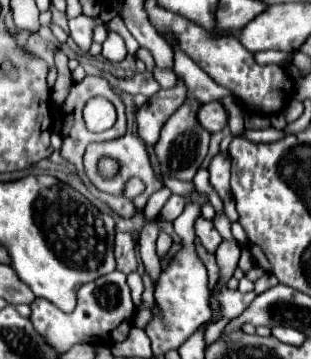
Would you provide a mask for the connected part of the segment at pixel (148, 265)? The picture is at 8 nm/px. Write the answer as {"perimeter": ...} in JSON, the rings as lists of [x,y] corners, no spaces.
{"perimeter":[[[153,220],[153,222],[149,222],[149,224],[143,226],[143,230],[139,234],[139,240],[137,240],[139,254],[141,254],[141,260],[145,264],[145,270],[151,270],[151,282],[153,282],[153,286],[157,284],[159,274],[161,274],[161,264],[159,264],[159,258],[155,254],[155,240],[157,240],[159,232],[161,232],[161,228]]]}

